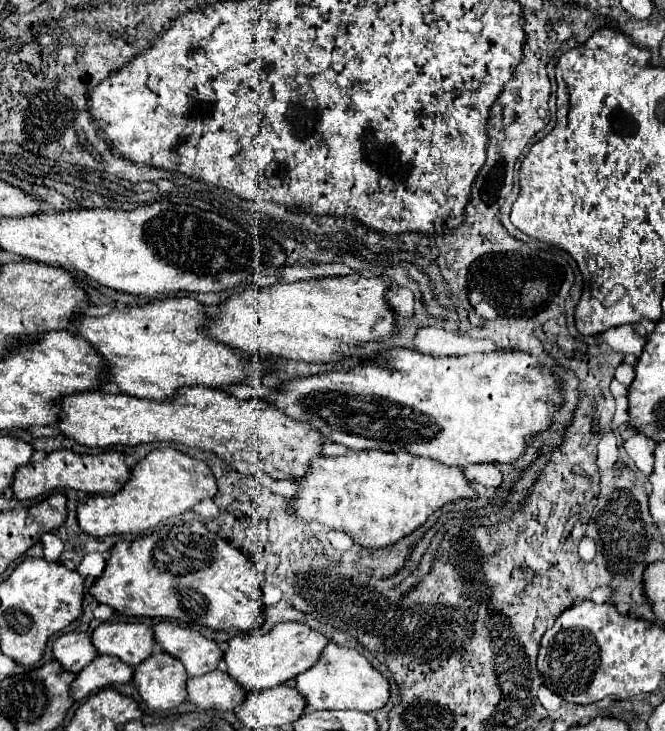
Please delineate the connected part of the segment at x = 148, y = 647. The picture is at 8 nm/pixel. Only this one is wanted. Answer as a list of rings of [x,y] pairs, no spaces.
[[[100,623],[92,633],[100,655],[114,655],[136,667],[154,653],[154,631],[144,623]]]

